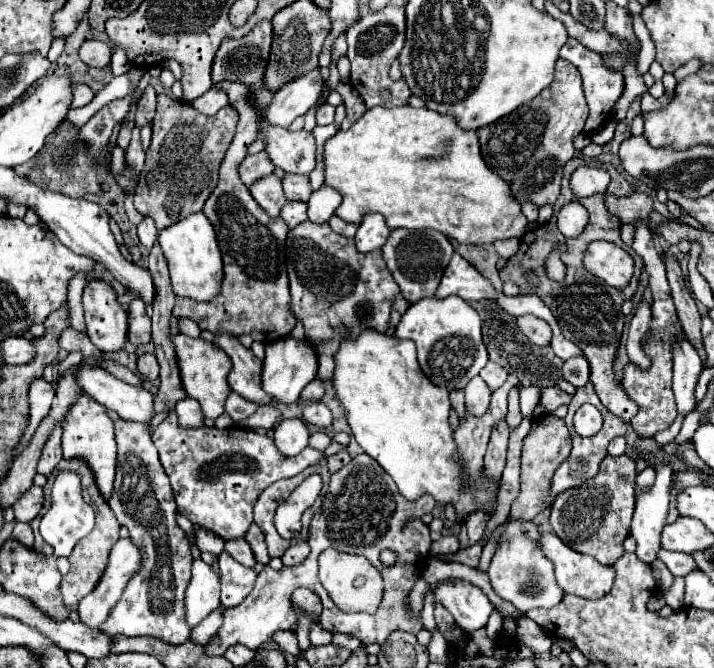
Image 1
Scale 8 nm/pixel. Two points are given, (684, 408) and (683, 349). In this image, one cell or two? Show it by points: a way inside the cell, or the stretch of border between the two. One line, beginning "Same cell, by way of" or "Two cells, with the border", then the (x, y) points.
Same cell, by way of (688, 378)

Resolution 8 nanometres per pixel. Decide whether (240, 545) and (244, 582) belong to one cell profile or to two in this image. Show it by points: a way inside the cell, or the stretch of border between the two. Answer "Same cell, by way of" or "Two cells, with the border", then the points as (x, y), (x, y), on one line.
Two cells, with the border (224, 551), (226, 551), (232, 558), (234, 558), (236, 562), (242, 564), (242, 566), (251, 567)

